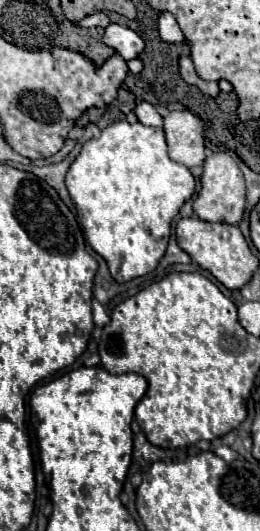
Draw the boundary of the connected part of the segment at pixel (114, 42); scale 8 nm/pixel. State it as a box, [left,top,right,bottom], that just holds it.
[104,23,144,61]

